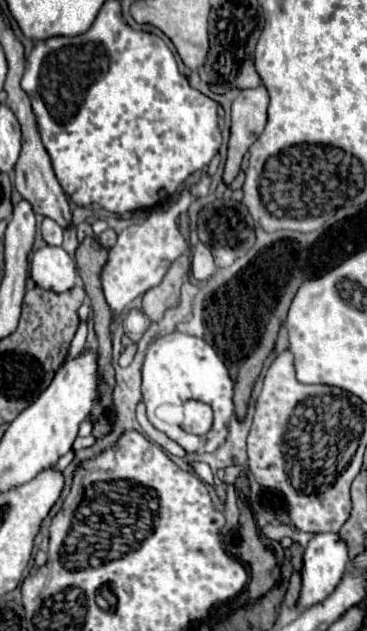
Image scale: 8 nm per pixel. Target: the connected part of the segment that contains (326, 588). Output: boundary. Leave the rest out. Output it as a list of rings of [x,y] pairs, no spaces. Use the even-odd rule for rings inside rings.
[[[324,532],[324,534],[316,534],[310,542],[308,548],[304,552],[304,566],[302,566],[302,592],[300,592],[300,604],[298,608],[304,610],[308,606],[314,606],[318,602],[322,602],[324,598],[328,598],[334,588],[338,586],[338,582],[342,580],[346,566],[350,562],[350,554],[348,554],[348,546],[342,540],[340,534],[334,532]]]

